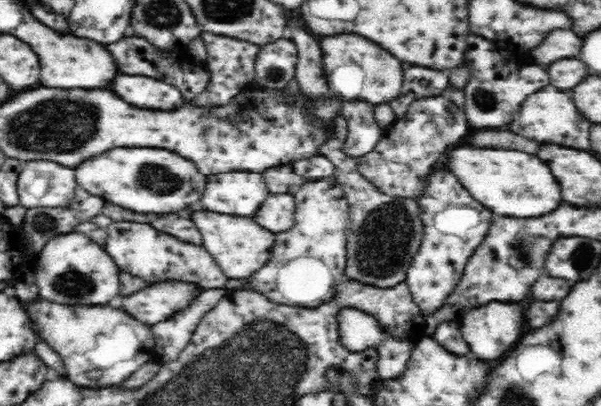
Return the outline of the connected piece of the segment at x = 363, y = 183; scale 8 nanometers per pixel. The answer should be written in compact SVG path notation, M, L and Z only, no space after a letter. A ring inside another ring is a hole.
M343 118L332 119L334 137L324 143L324 155L334 163L333 180L344 187L350 204L350 223L347 227L347 263L345 275L365 284L376 287L394 287L404 282L412 258L422 243L424 224L420 218L420 202L411 196L391 196L384 193L375 183L359 170L358 156L348 155L344 150L346 143L347 121Z

